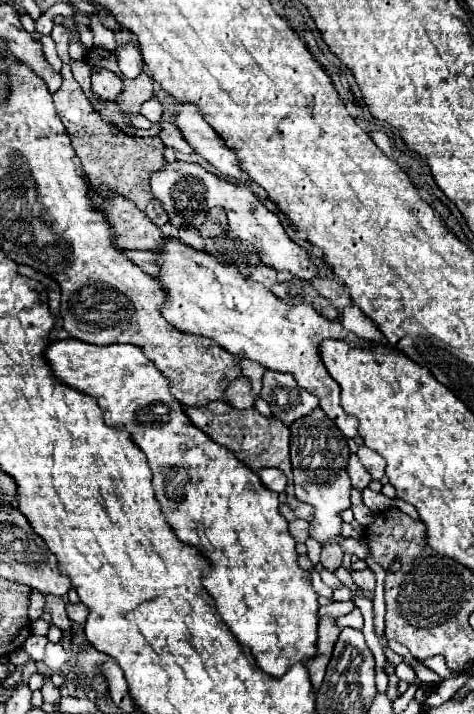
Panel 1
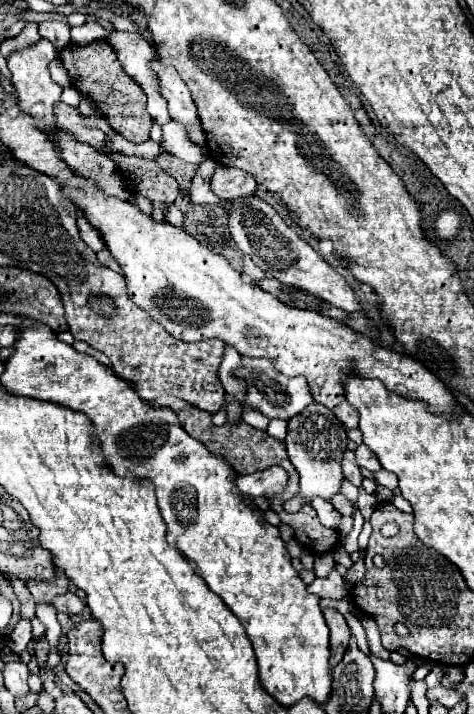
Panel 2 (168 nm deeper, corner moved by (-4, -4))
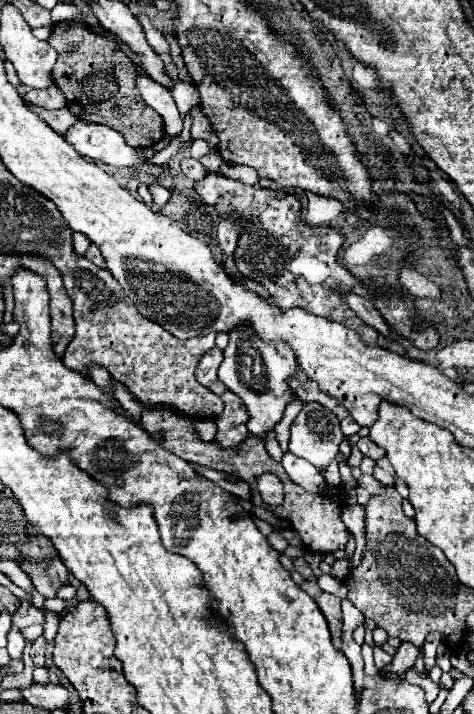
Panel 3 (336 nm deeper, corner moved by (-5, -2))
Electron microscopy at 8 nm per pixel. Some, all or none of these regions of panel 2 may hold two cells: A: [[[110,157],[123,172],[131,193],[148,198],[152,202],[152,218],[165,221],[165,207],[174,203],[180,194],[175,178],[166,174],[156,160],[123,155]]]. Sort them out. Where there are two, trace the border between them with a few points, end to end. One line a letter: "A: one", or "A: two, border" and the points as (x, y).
A: one

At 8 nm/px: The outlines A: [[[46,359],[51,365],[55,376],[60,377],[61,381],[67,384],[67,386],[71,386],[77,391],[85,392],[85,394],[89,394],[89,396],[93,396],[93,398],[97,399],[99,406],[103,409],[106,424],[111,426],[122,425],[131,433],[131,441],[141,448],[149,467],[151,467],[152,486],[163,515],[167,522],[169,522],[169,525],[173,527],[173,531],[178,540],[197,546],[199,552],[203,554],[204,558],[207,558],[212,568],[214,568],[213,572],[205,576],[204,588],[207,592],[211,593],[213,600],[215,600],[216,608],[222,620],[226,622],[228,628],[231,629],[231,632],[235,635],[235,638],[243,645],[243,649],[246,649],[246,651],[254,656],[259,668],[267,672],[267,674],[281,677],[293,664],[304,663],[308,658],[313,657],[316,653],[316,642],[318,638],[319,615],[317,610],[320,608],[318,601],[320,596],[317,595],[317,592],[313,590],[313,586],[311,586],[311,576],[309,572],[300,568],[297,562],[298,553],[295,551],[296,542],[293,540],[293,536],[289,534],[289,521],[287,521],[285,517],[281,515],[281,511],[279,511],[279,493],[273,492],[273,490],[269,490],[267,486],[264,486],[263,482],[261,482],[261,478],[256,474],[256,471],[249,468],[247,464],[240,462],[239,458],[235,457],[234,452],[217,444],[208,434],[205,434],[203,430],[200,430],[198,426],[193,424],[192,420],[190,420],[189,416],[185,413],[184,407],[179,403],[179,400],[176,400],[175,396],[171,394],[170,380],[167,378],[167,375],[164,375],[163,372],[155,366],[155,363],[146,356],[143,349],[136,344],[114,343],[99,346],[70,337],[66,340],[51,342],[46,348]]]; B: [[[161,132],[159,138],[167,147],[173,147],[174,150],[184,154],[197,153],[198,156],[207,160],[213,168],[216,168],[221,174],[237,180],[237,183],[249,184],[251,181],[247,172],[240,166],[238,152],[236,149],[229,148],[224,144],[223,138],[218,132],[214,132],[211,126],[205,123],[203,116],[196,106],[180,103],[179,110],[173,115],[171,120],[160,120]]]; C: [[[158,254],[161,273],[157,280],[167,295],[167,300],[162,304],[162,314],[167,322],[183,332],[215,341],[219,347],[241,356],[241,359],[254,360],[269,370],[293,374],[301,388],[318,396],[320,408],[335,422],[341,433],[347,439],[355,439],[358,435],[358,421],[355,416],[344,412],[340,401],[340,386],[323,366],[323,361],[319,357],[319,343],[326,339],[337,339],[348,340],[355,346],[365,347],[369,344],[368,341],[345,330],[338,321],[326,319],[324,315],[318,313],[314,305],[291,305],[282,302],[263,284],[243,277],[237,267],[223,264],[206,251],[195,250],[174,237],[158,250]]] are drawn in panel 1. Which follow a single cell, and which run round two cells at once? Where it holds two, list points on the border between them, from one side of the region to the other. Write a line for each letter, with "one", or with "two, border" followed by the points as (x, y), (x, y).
A: one
B: two, border (173, 119), (176, 128), (194, 152)
C: one

